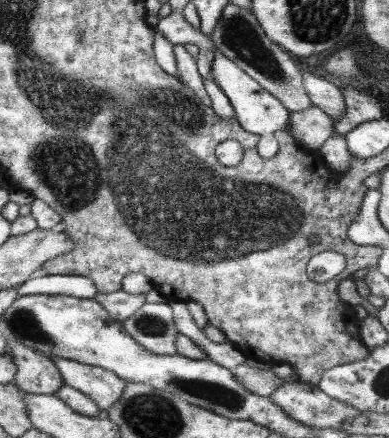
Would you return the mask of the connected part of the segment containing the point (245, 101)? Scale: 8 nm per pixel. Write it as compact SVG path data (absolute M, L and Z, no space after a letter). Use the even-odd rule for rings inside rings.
M215 46L213 53L211 77L230 99L230 104L234 107L234 117L242 129L260 136L273 135L278 131L289 132L289 114L291 112L261 84L258 84L256 79L244 72L235 62L226 58Z

